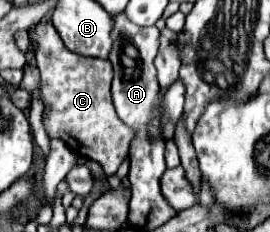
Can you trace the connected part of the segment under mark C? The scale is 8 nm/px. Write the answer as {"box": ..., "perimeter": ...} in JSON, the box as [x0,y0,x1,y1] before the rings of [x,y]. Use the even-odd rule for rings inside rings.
{"box":[33,21,133,175],"perimeter":[[[41,21],[35,27],[33,39],[39,43],[35,57],[41,71],[41,99],[51,107],[47,117],[43,117],[47,135],[63,139],[75,155],[85,155],[91,161],[97,161],[105,175],[113,175],[128,155],[133,131],[129,131],[115,113],[111,101],[113,67],[109,59],[81,57],[69,51],[51,21]]]}

